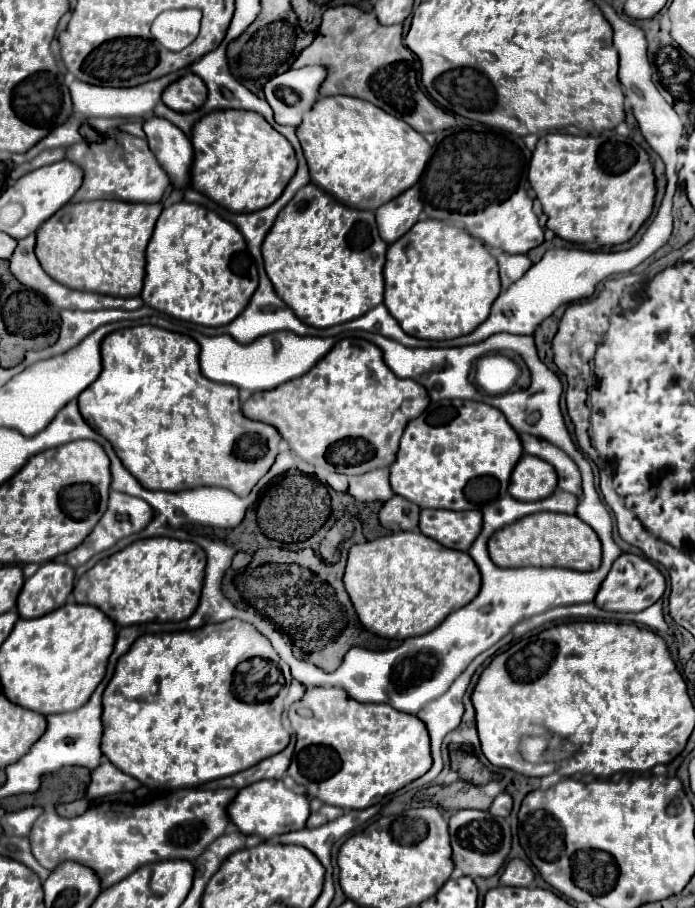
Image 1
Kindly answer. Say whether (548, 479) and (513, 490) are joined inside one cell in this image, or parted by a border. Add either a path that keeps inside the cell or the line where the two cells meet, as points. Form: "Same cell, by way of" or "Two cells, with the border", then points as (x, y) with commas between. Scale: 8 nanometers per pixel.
Same cell, by way of (550, 481), (528, 496)

